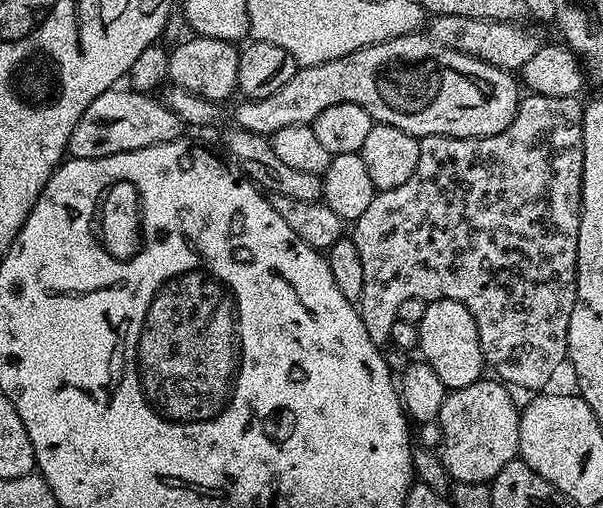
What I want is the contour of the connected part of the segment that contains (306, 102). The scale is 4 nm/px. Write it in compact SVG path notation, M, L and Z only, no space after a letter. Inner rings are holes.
M414 32L339 56L339 60L327 60L318 66L302 66L295 76L291 76L291 80L287 80L287 84L283 84L283 88L271 96L240 101L233 118L236 127L268 137L288 125L312 124L319 112L323 112L323 108L331 108L331 104L354 102L369 113L374 123L391 124L419 140L432 134L452 138L486 138L503 132L503 128L507 128L517 114L517 86L518 79L510 71L455 52L437 39L430 38L428 33Z

